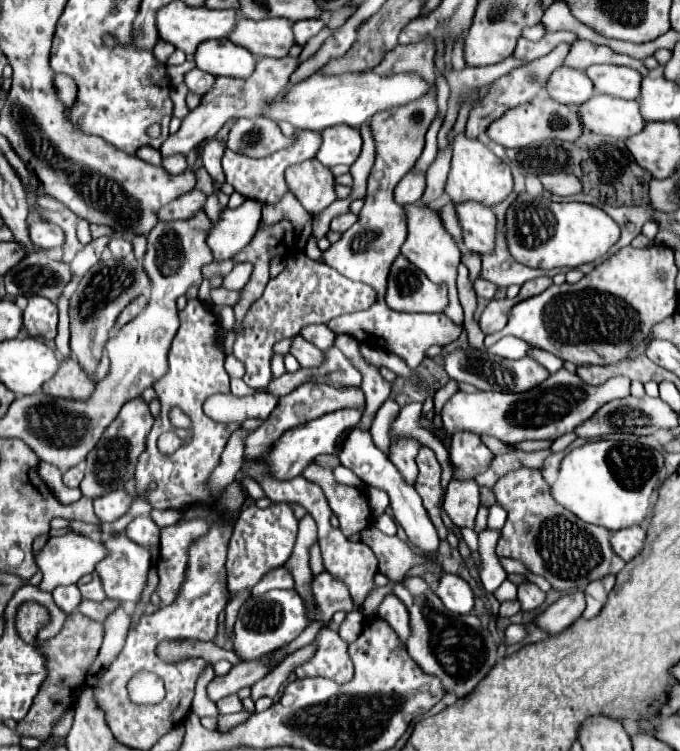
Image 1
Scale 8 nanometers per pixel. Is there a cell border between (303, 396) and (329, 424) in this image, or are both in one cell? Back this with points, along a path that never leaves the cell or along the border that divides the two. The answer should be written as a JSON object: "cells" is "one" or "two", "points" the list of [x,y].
{"cells":"two","points":[[258,460],[268,456],[277,440],[291,428],[309,423],[311,420],[319,418],[319,416],[324,416],[337,410],[345,408],[364,409]]}

